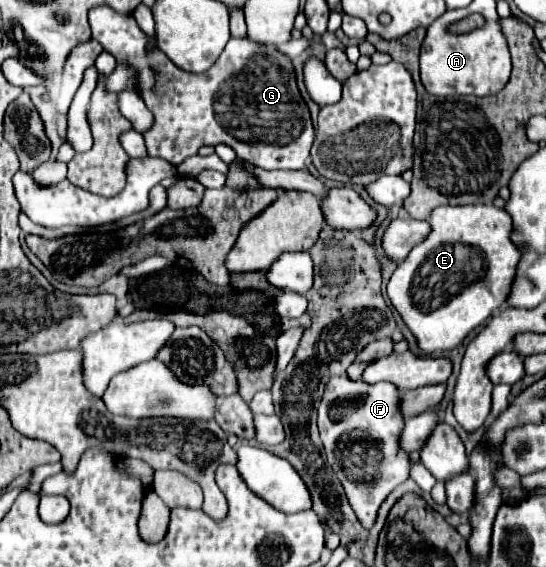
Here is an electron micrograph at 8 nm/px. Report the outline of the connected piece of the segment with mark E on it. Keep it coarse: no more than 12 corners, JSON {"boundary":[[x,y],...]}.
{"boundary":[[493,204],[439,206],[387,294],[425,354],[503,306],[523,250]]}

